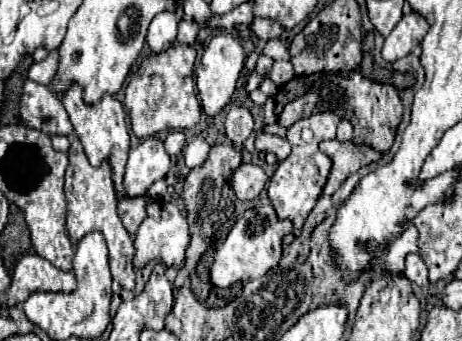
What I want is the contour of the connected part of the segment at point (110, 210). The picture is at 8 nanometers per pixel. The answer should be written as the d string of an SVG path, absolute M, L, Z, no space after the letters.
M74 139L72 147L68 151L70 165L66 169L66 183L64 183L64 193L68 201L68 217L66 217L66 233L70 241L76 245L84 235L90 231L100 231L108 243L110 251L110 271L112 279L118 281L124 289L132 291L134 289L134 267L132 267L132 257L134 257L134 243L128 231L124 229L116 205L118 197L114 193L114 183L112 183L112 171L108 161L104 161L100 167L92 167L86 159L86 155L80 151L80 141Z

